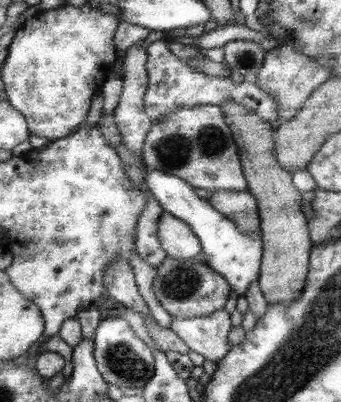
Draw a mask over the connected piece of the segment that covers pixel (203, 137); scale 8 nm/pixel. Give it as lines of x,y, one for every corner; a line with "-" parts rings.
196,106
176,110
155,123
145,137
143,164
187,180
193,187
209,191
248,191
241,153
235,144
226,115
217,107

